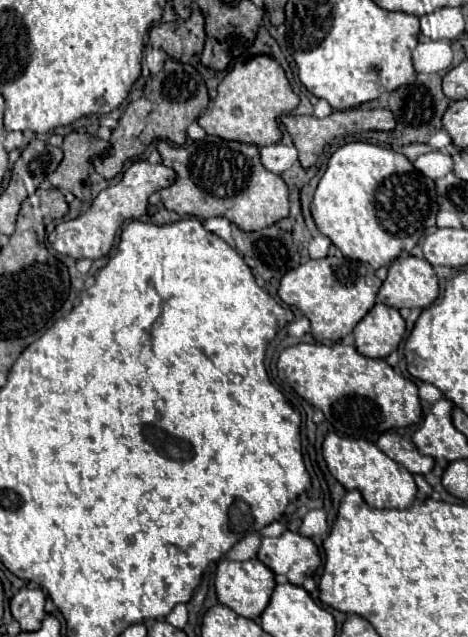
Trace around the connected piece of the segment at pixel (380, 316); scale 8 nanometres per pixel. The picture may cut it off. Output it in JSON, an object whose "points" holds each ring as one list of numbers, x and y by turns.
{"points":[[377,302,355,326,355,348,367,358,387,358,405,334,405,320,397,308]]}

